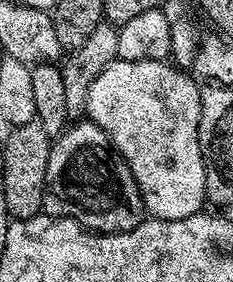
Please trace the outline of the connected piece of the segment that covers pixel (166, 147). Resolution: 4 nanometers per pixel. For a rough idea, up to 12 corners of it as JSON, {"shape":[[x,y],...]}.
{"shape":[[116,59],[87,115],[154,219],[206,206],[201,102],[169,61]]}

